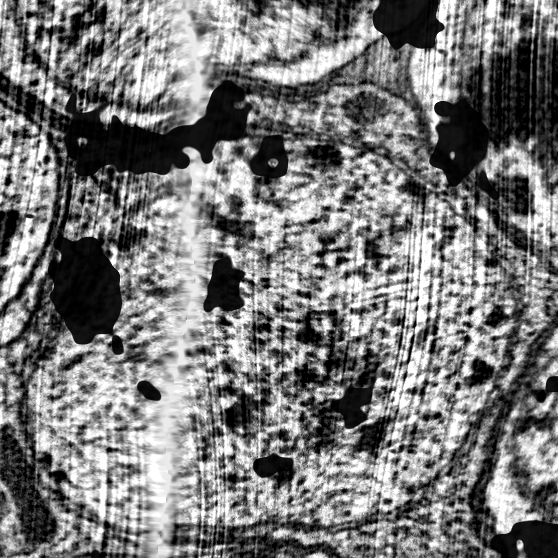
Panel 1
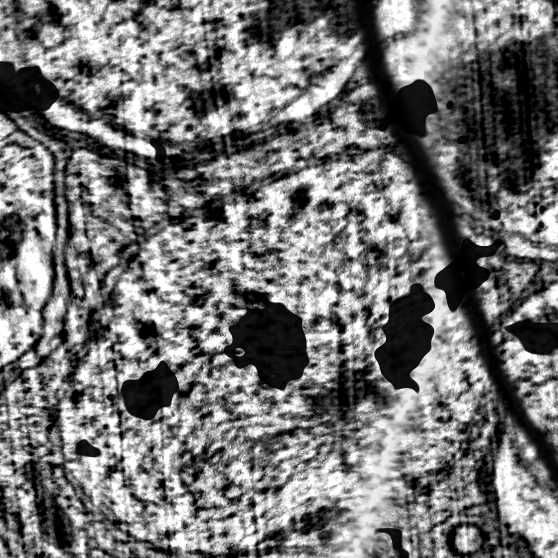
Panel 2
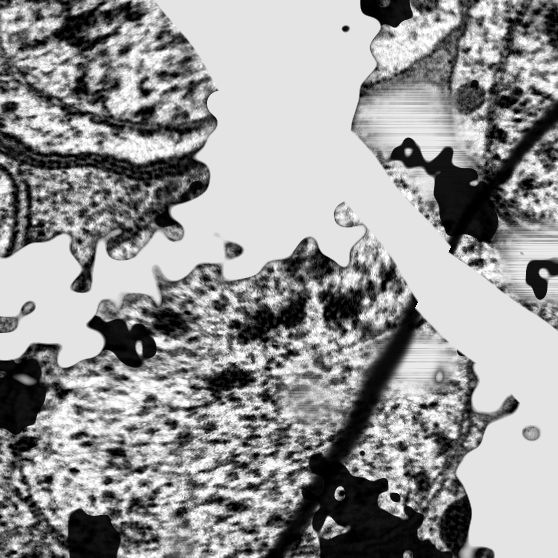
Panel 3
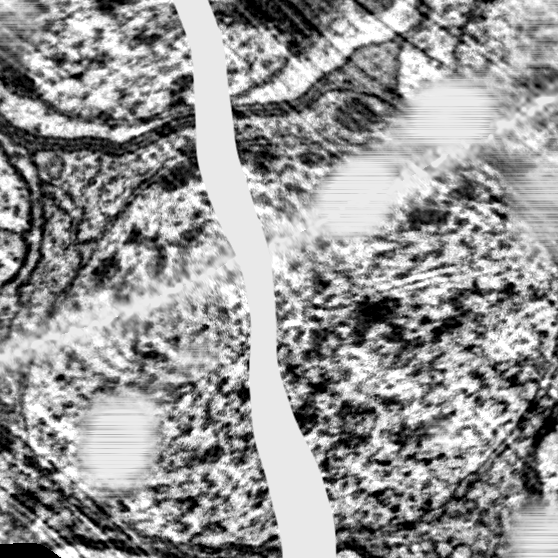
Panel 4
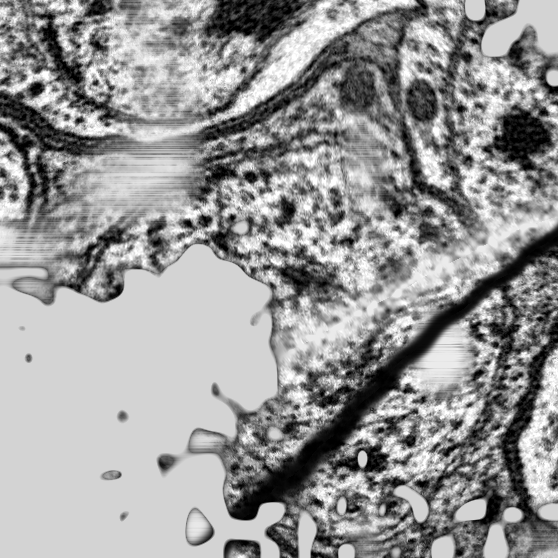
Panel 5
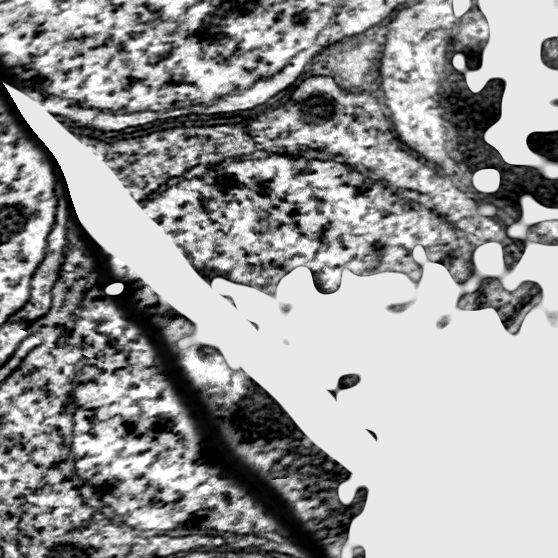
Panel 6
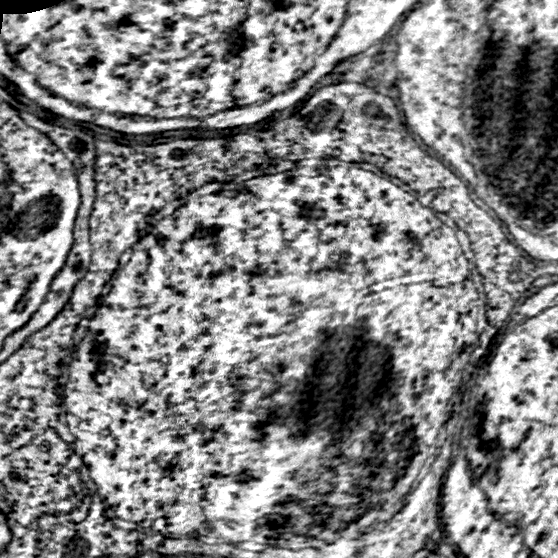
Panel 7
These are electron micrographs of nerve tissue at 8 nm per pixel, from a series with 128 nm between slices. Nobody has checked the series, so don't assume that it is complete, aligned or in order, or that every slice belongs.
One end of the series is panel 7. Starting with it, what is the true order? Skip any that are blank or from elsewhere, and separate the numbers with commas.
7, 6, 2, 1, 4, 5, 3

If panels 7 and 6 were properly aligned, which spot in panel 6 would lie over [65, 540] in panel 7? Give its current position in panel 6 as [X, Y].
[68, 557]

